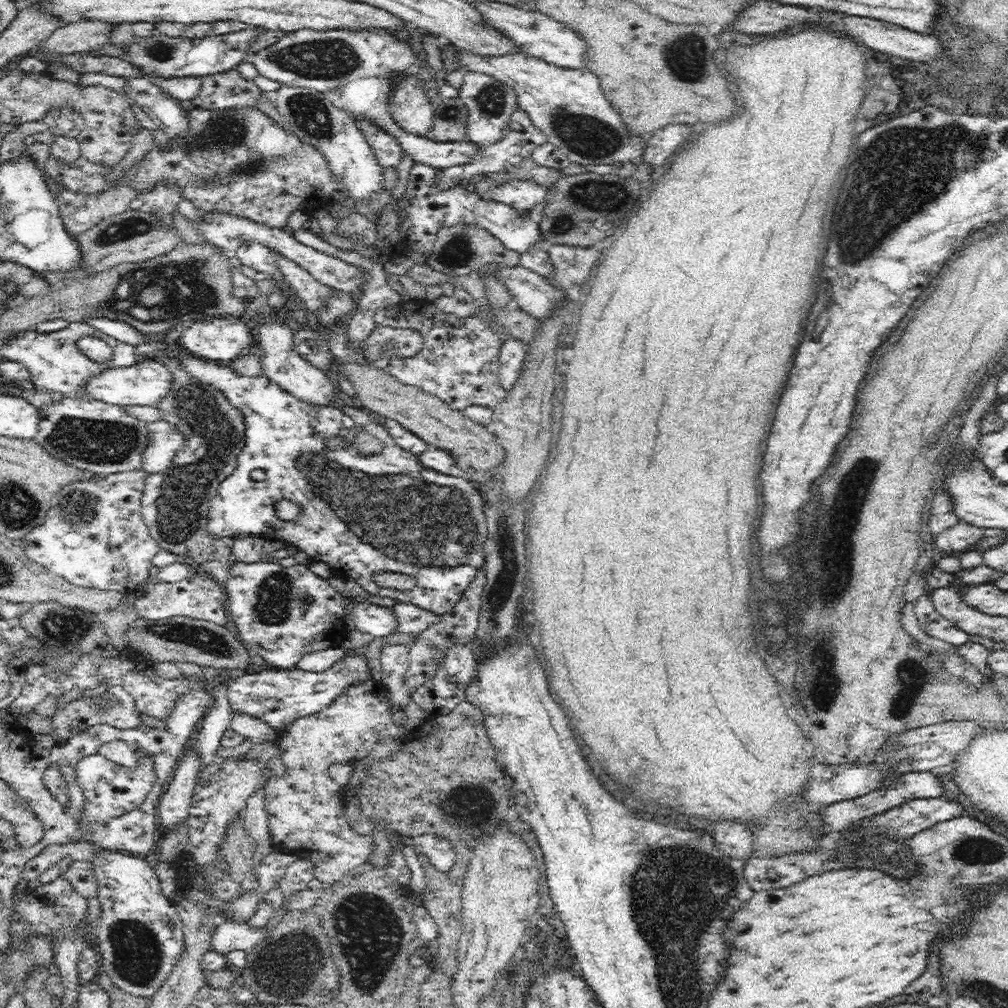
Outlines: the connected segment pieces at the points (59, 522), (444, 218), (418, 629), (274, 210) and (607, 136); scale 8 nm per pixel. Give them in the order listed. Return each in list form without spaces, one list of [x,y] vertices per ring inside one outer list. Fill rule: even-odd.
[[[143,469],[108,473],[103,477],[88,475],[86,479],[78,479],[56,489],[44,522],[22,539],[21,545],[28,560],[38,562],[52,574],[84,588],[121,593],[138,590],[138,584],[150,579],[151,560],[161,549],[152,539],[139,511],[147,475]]]
[[[416,161],[408,173],[405,193],[408,199],[408,222],[404,227],[408,229],[408,239],[414,245],[414,249],[430,254],[438,229],[456,223],[480,223],[496,235],[508,249],[517,253],[524,252],[540,240],[537,217],[523,214],[522,211],[503,202],[482,202],[478,193],[470,192],[459,183],[452,185],[452,188],[439,190],[440,172],[441,168]]]
[[[396,602],[389,608],[389,611],[396,619],[396,626],[393,630],[396,634],[420,634],[437,619],[436,614],[410,603]]]
[[[194,106],[187,111],[188,132],[172,138],[167,145],[155,143],[146,156],[134,164],[132,168],[124,170],[122,176],[110,180],[113,165],[86,160],[86,156],[79,156],[72,162],[62,161],[58,184],[68,192],[84,195],[103,194],[110,188],[118,188],[125,184],[134,191],[134,195],[142,197],[153,192],[158,184],[166,188],[177,188],[182,200],[189,200],[201,212],[212,214],[228,214],[236,218],[246,218],[268,228],[284,230],[290,216],[294,212],[311,213],[322,207],[330,207],[342,194],[349,194],[344,181],[334,175],[326,155],[318,147],[300,139],[287,126],[280,126],[274,118],[266,116],[256,106],[228,108],[200,108]]]
[[[455,47],[455,68],[466,72],[481,72],[512,87],[517,103],[524,109],[536,127],[544,131],[547,142],[559,148],[571,162],[576,164],[614,164],[616,161],[636,162],[642,158],[644,140],[629,138],[619,114],[602,94],[598,77],[585,66],[578,68],[559,67],[545,60],[530,57],[519,52],[502,56],[484,56],[470,50]]]

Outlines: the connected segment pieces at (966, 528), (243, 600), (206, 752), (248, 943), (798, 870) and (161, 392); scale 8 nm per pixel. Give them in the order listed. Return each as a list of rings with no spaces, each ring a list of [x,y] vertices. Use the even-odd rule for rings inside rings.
[[[960,520],[956,526],[940,532],[933,541],[940,552],[961,553],[968,548],[974,548],[984,537],[983,531],[974,524]]]
[[[231,553],[226,565],[228,576],[224,591],[226,608],[230,618],[236,624],[236,634],[248,649],[262,656],[274,668],[296,668],[297,662],[305,655],[317,650],[336,648],[345,644],[345,607],[348,599],[339,590],[331,587],[329,582],[319,577],[307,565],[300,562],[294,566],[284,567],[275,560],[242,561]]]
[[[218,669],[218,678],[214,683],[208,685],[209,695],[213,703],[206,710],[202,719],[202,728],[199,731],[198,739],[195,742],[196,749],[202,757],[202,769],[212,764],[217,759],[217,748],[221,745],[221,738],[224,731],[229,727],[232,715],[228,688],[228,669]]]
[[[225,920],[219,921],[210,944],[211,951],[226,955],[230,951],[248,952],[270,934],[269,930],[256,931],[246,924]]]
[[[752,854],[745,862],[742,873],[753,891],[786,888],[804,880],[806,876],[840,868],[840,864],[826,860],[826,854],[794,854],[780,858],[763,858]]]
[[[147,359],[125,367],[102,369],[89,376],[82,384],[84,396],[116,407],[155,406],[156,402],[170,392],[171,374],[155,359]]]

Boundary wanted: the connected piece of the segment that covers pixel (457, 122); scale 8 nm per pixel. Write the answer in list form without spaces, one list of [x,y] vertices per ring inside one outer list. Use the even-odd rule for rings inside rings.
[[[459,95],[444,98],[433,107],[432,126],[423,134],[436,142],[453,142],[467,140],[466,121],[468,109]]]

